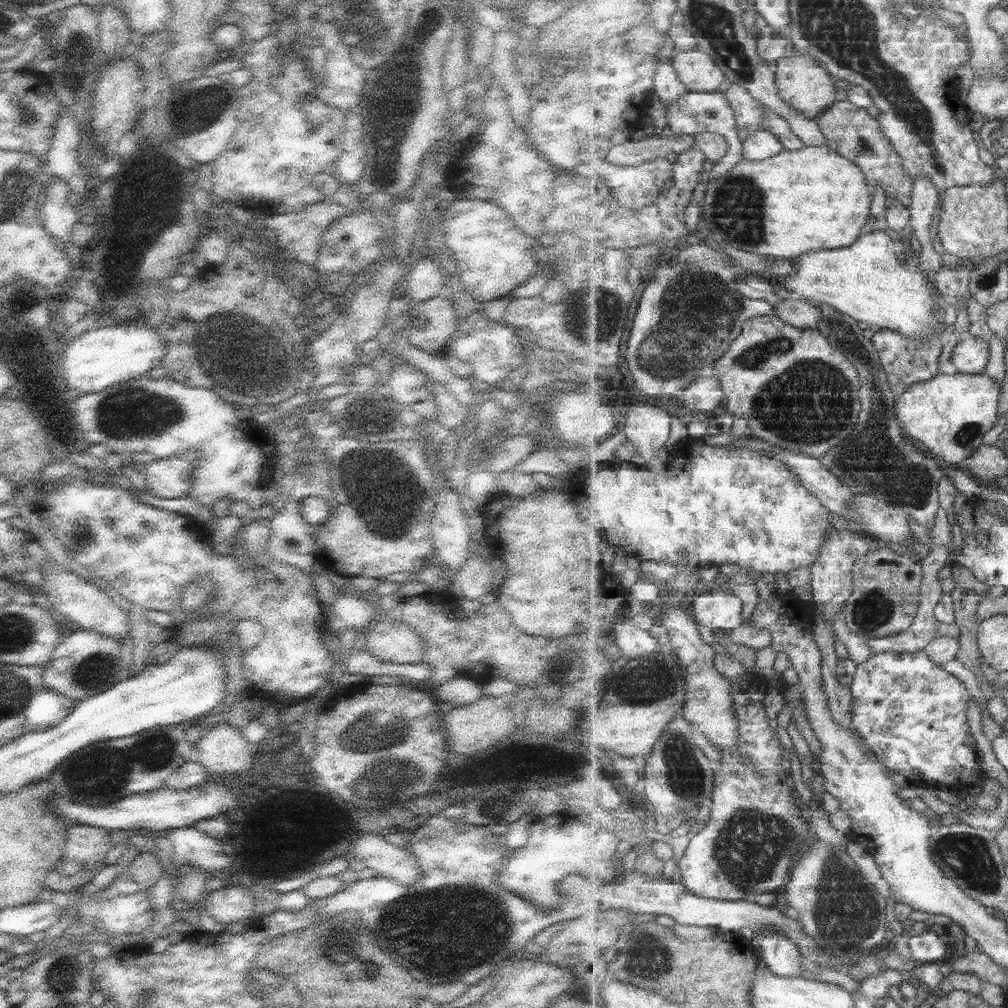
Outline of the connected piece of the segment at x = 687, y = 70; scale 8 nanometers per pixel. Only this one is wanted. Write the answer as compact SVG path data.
M699 48L690 52L675 52L672 61L690 92L716 93L728 83L725 69L710 53Z

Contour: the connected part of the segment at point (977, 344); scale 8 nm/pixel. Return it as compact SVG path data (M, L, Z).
M971 335L958 344L952 355L958 373L982 374L990 362L990 344Z

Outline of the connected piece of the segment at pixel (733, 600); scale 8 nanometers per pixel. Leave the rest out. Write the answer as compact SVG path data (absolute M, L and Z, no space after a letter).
M705 588L692 599L692 612L698 623L713 630L729 631L746 624L742 610L742 598L726 588Z

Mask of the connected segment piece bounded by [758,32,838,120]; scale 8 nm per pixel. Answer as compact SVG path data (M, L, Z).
M769 32L759 35L759 53L761 57L776 69L778 88L785 101L807 118L818 120L836 104L836 80L830 71L813 56L802 56L792 39L782 34Z

